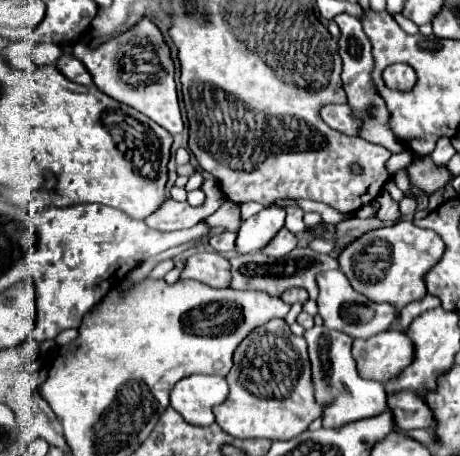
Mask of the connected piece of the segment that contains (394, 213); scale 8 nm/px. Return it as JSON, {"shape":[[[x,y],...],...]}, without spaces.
{"shape":[[[381,192],[377,200],[380,203],[380,209],[376,216],[381,221],[396,222],[401,218],[399,204],[393,201],[388,192]]]}

